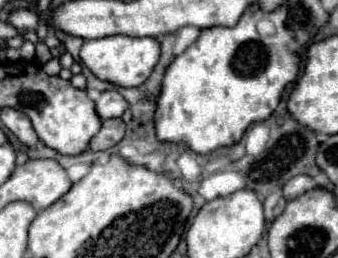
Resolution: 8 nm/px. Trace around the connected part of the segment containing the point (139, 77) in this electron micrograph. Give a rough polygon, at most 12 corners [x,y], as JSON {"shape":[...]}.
{"shape":[[97,38],[81,60],[97,78],[143,84],[159,62],[155,38]]}

